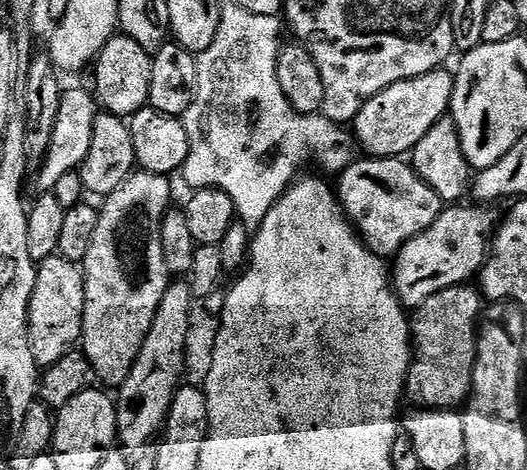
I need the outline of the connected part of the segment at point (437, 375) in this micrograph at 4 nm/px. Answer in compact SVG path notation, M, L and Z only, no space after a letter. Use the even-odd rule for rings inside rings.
M468 285L444 289L413 308L409 316L412 358L406 373L404 395L414 402L415 408L432 411L458 409L470 395L475 338L483 303L479 292L471 289Z

